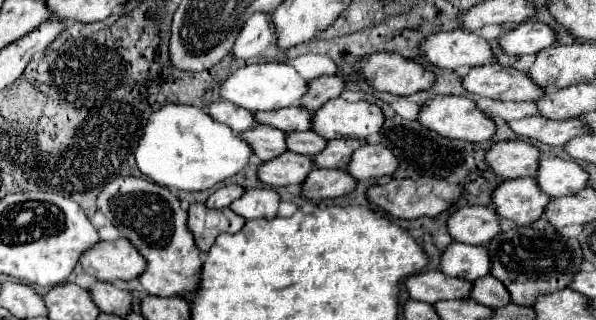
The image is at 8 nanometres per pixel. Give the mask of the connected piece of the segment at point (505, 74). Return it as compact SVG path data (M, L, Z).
M500 63L474 67L464 77L462 85L474 95L500 101L538 101L544 97L544 89L536 85L526 71L504 67Z

